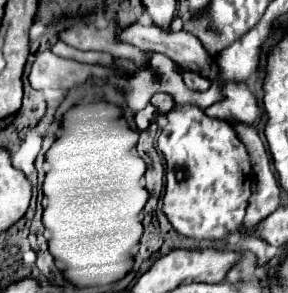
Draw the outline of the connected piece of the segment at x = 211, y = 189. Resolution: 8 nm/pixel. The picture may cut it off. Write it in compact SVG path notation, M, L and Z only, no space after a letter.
M174 103L168 111L168 123L160 131L158 149L166 157L166 193L162 209L174 229L192 239L216 241L234 233L244 221L252 185L250 157L234 127L208 117L194 103Z

